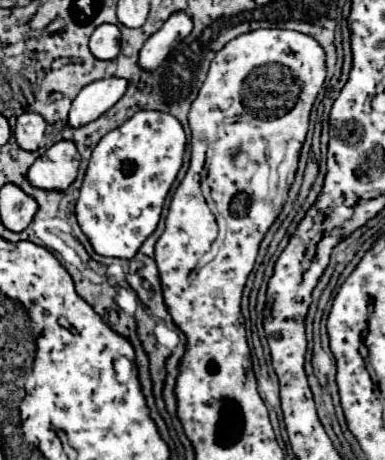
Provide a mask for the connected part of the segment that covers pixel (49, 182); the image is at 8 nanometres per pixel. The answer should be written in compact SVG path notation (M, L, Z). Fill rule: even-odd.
M58 141L48 147L28 169L28 181L40 189L66 191L78 173L80 153L72 141Z

